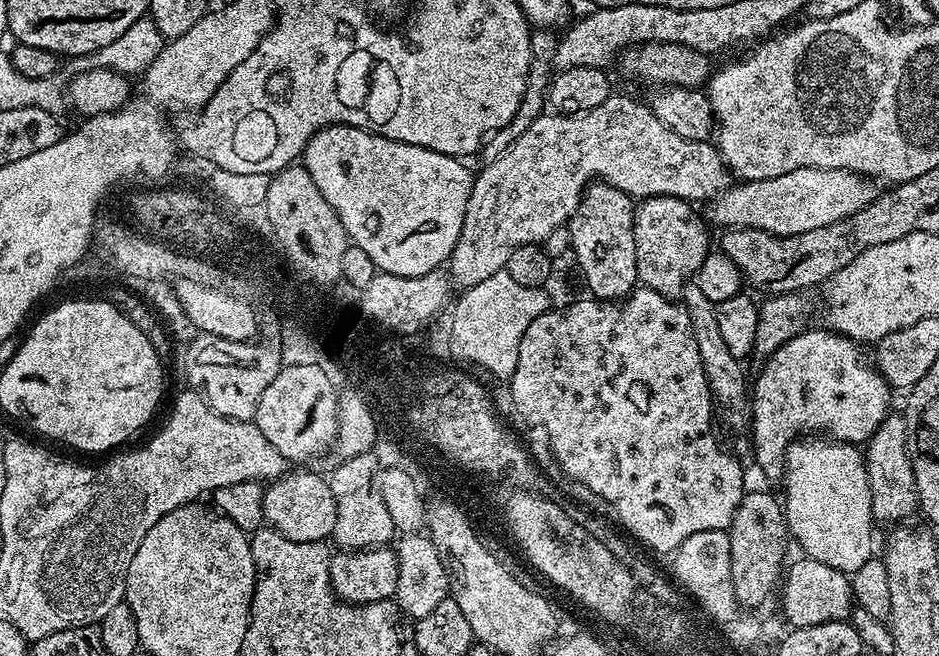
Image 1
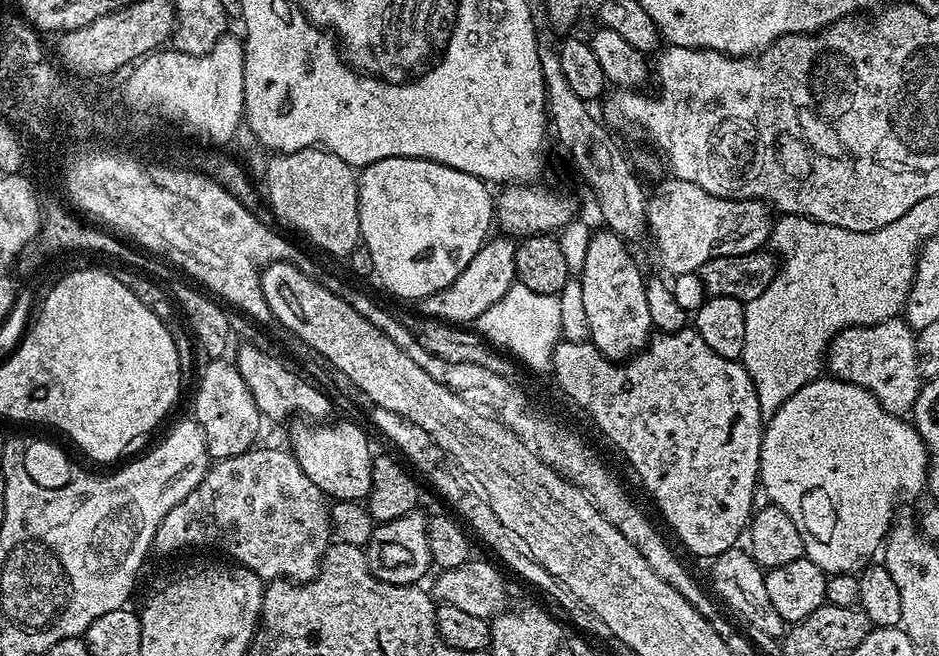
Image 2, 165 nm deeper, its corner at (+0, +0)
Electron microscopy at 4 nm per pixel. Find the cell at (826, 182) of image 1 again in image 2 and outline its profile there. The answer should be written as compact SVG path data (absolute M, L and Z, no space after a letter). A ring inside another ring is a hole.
M667 178L656 189L651 189L648 197L648 226L652 240L656 243L656 252L660 255L660 264L669 272L669 277L695 272L710 258L719 256L741 256L761 251L769 243L774 223L773 213L763 200L727 200L714 194L706 194L702 186L675 178Z

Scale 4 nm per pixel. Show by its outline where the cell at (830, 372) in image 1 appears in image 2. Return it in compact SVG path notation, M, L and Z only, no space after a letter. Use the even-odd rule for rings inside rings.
M904 318L865 328L844 328L828 345L826 368L835 379L862 385L887 412L903 417L913 411L922 387L916 340L917 333Z

